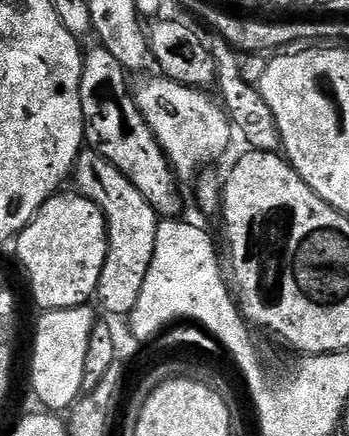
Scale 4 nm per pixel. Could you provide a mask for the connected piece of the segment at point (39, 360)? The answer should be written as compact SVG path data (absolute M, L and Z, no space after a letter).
M84 304L75 309L52 309L43 312L38 321L38 330L34 333L34 358L30 361L30 385L42 404L39 406L47 410L69 410L82 393L84 358L88 356L88 339L96 320L96 314L90 308L89 304Z

